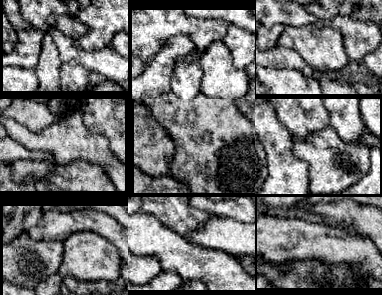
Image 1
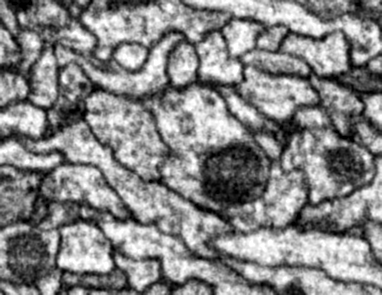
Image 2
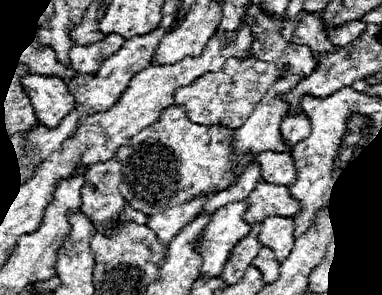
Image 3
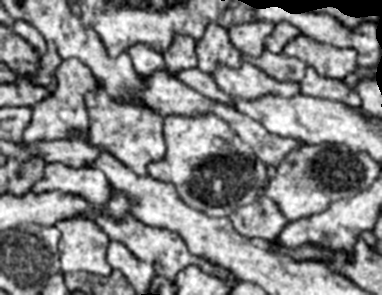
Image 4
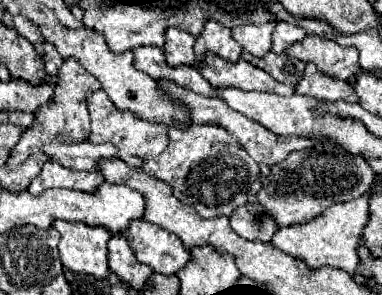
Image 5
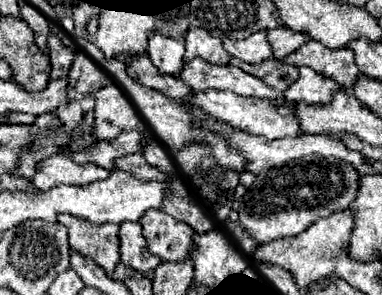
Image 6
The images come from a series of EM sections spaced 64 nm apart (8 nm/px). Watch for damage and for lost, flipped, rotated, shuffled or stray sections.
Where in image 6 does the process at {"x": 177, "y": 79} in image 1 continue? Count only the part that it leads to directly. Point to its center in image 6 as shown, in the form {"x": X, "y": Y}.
{"x": 167, "y": 55}

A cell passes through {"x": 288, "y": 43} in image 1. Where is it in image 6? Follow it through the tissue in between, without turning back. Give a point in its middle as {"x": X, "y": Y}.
{"x": 338, "y": 65}

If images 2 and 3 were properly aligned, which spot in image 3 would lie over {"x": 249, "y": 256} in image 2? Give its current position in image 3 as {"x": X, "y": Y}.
{"x": 69, "y": 166}

